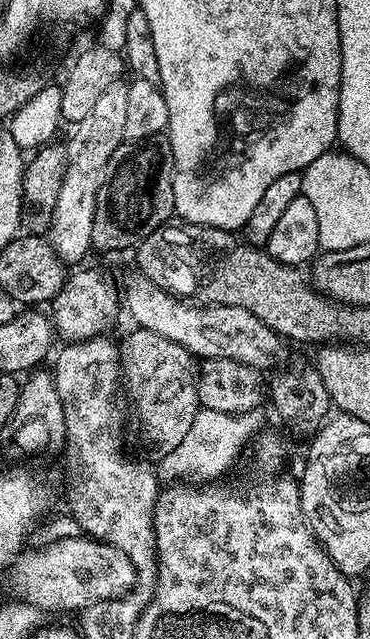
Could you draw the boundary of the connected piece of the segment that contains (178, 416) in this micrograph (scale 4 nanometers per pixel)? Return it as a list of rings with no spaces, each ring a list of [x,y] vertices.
[[[132,329],[119,344],[122,391],[132,402],[148,439],[164,451],[178,449],[194,417],[202,410],[198,395],[198,360],[182,345],[141,329]]]

